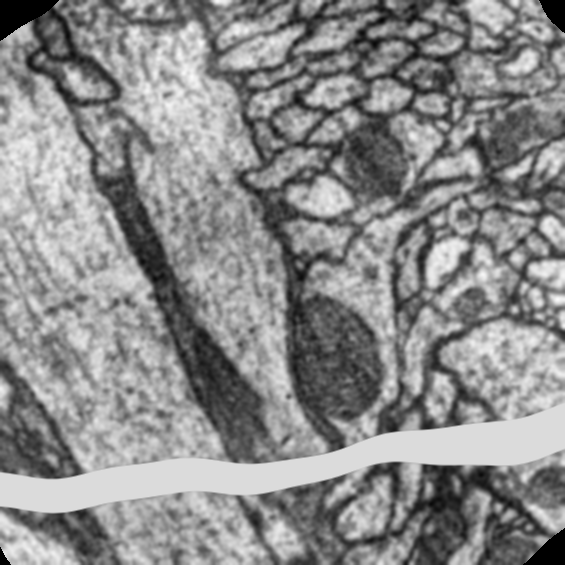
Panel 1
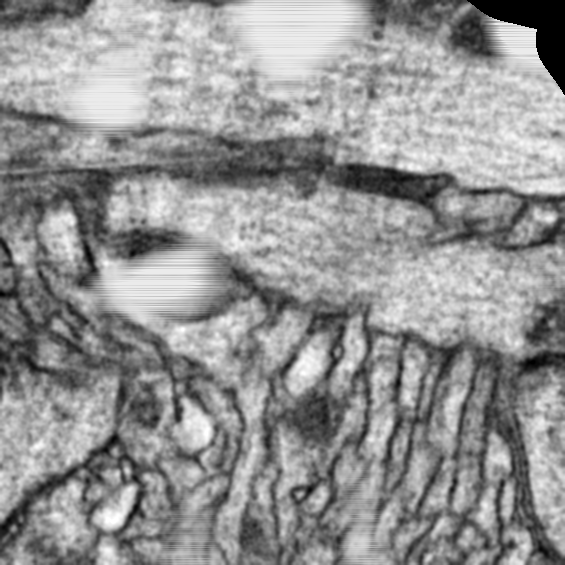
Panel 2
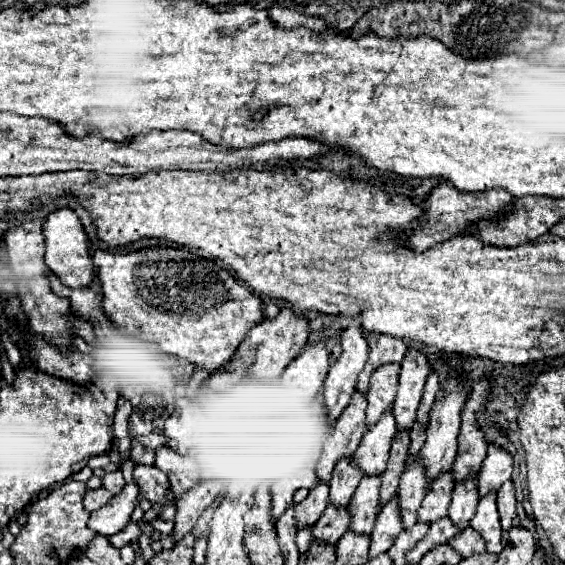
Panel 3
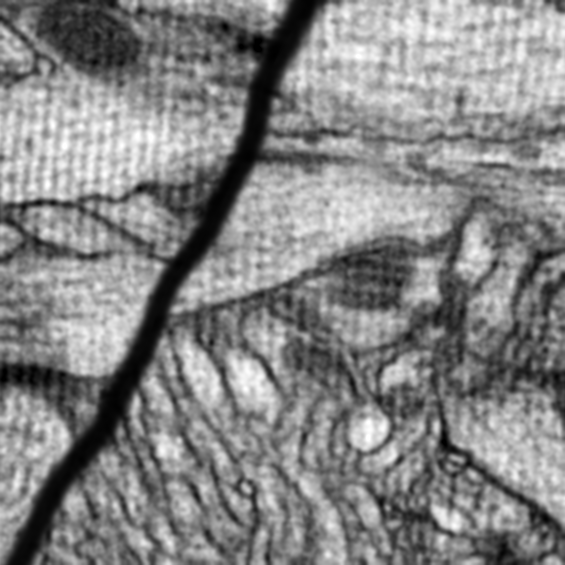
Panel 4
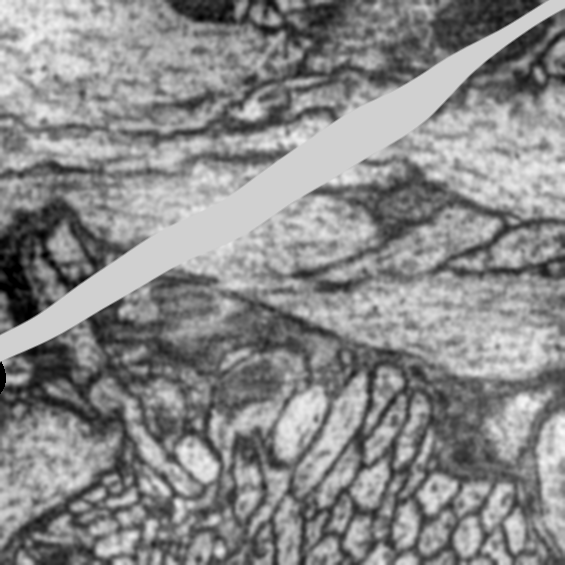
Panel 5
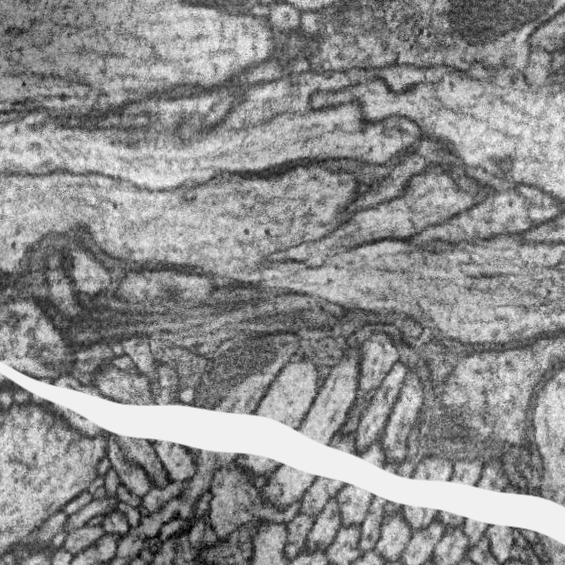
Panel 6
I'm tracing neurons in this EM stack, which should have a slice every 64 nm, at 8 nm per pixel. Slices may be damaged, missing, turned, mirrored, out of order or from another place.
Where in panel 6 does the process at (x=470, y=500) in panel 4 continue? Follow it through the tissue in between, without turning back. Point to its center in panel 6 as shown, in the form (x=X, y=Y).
(x=82, y=538)

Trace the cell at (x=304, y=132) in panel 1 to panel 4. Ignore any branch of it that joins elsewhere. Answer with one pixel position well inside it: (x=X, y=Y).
(x=160, y=403)

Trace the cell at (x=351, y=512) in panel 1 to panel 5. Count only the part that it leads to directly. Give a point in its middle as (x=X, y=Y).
(x=73, y=263)

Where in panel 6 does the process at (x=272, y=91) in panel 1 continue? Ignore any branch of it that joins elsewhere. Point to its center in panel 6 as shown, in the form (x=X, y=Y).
(x=404, y=417)

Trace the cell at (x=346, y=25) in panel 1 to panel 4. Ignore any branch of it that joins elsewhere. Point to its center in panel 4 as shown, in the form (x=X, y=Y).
(x=131, y=488)

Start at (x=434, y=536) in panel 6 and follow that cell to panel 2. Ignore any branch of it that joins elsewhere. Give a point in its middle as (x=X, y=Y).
(x=437, y=500)

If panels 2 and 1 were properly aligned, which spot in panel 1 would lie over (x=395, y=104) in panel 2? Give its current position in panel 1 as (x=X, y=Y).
(x=70, y=273)

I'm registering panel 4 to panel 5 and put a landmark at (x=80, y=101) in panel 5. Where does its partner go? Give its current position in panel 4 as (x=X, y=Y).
(x=460, y=112)

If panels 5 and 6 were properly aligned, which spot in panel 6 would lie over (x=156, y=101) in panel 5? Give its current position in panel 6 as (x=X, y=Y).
(x=171, y=97)

